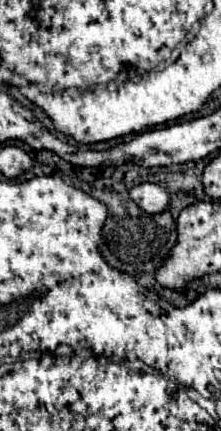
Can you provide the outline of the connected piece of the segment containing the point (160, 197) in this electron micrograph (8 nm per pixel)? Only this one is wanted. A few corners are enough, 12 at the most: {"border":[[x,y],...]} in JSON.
{"border":[[140,183],[130,197],[146,213],[162,213],[170,193],[156,183]]}

